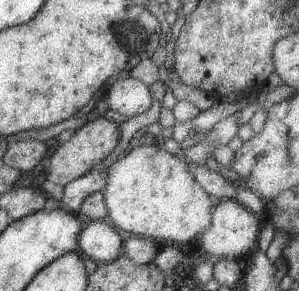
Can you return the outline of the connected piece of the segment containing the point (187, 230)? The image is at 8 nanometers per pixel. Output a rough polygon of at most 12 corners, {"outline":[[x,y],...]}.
{"outline":[[162,146],[106,169],[114,229],[179,247],[215,200]]}

